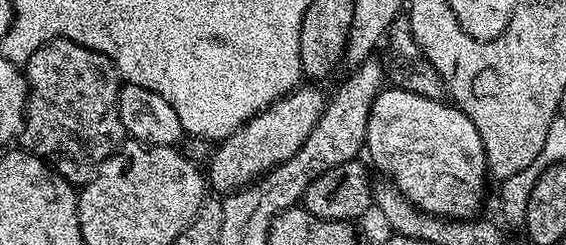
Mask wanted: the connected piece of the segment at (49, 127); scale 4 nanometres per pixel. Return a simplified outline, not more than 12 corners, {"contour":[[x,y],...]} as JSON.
{"contour":[[69,38],[23,67],[19,145],[83,188],[125,141],[111,58]]}

